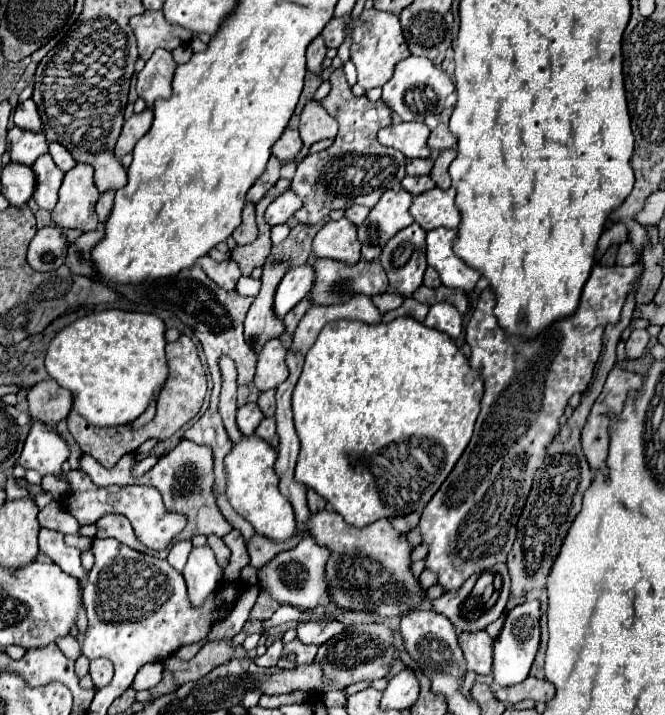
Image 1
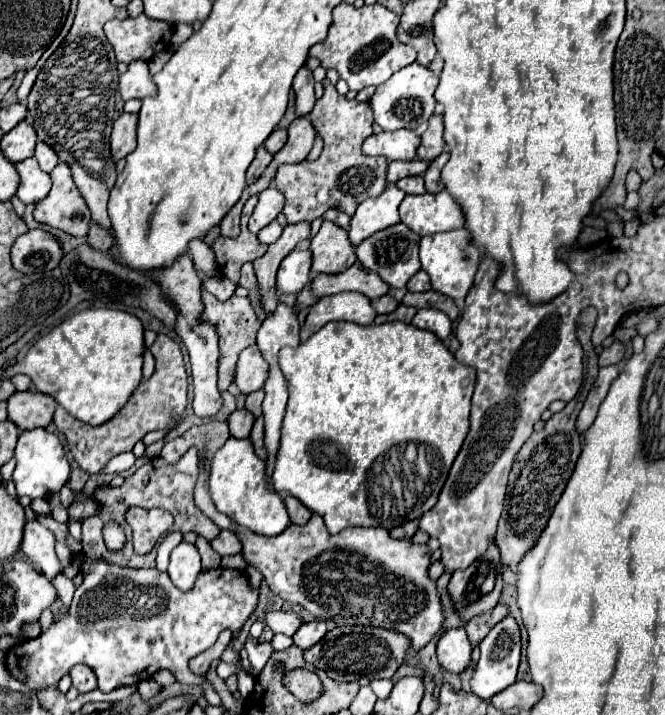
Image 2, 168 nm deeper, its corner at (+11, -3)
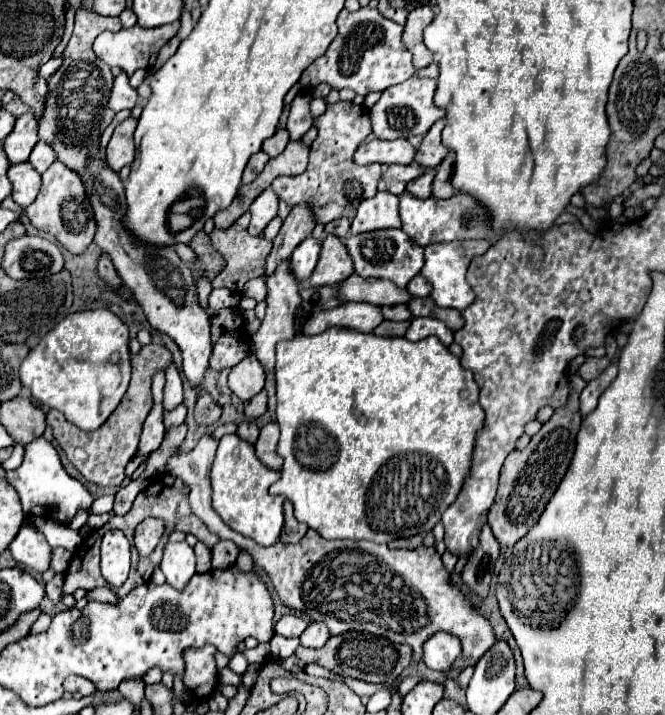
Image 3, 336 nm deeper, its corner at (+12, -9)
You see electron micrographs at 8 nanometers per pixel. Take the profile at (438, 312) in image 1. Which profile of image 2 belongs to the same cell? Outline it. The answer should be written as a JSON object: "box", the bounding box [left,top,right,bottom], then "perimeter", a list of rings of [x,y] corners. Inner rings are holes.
{"box":[413,308,451,340],"perimeter":[[[423,308],[415,314],[413,326],[417,328],[425,328],[425,330],[431,330],[433,334],[437,334],[441,340],[447,340],[449,334],[451,334],[451,320],[449,316],[445,316],[443,312],[435,310],[435,308]]]}

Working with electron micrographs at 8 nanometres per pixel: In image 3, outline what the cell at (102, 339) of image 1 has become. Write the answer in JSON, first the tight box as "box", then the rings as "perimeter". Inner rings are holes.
{"box":[20,310,130,430],"perimeter":[[[84,310],[62,318],[40,342],[30,350],[20,366],[22,386],[32,392],[38,404],[60,410],[68,422],[82,430],[100,428],[108,416],[116,410],[130,384],[130,348],[128,348],[128,324],[110,310]]]}

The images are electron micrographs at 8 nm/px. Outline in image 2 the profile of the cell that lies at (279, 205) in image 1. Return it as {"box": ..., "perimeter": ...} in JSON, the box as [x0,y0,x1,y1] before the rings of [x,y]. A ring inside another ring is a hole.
{"box":[249,186,285,232],"perimeter":[[[269,186],[267,190],[263,190],[259,194],[259,202],[249,218],[249,232],[259,232],[261,228],[265,228],[269,222],[273,222],[277,218],[277,214],[283,210],[283,204],[285,204],[285,198],[283,194]]]}

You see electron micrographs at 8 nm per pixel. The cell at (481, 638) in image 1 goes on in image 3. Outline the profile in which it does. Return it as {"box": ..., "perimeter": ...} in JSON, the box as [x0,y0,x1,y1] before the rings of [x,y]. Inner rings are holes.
{"box":[424,632,462,670],"perimeter":[[[448,632],[434,634],[426,644],[424,644],[424,662],[432,670],[448,670],[456,658],[462,656],[462,644],[456,636]]]}

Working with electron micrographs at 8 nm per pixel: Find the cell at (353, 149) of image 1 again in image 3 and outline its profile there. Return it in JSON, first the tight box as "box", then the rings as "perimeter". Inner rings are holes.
{"box":[272,102,382,224],"perimeter":[[[336,102],[326,104],[326,112],[314,118],[318,128],[318,138],[310,148],[310,164],[300,176],[280,176],[272,182],[272,190],[288,206],[308,204],[316,224],[326,224],[336,218],[354,218],[362,200],[372,198],[378,192],[378,180],[382,176],[380,164],[358,166],[354,162],[354,152],[360,142],[372,132],[372,120],[364,106],[354,102]]]}

